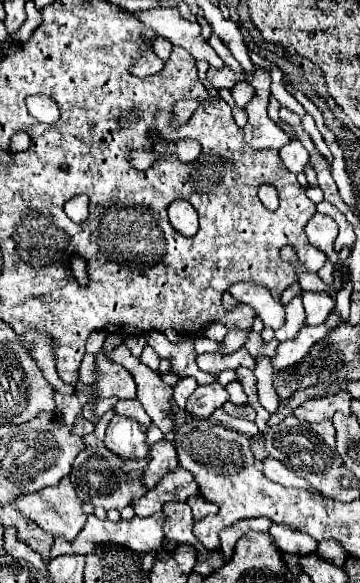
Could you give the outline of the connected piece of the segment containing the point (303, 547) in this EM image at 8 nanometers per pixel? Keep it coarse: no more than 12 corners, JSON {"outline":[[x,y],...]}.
{"outline":[[286,526],[270,528],[284,554],[312,554],[318,542]]}

